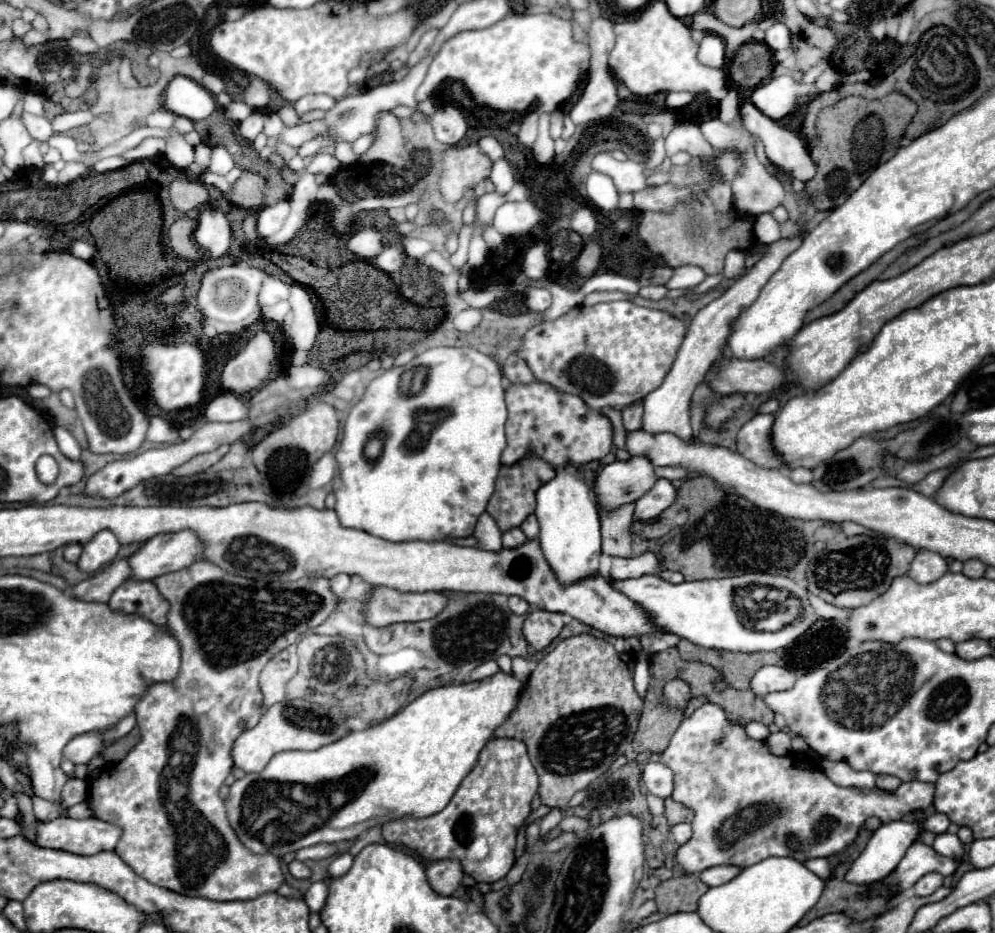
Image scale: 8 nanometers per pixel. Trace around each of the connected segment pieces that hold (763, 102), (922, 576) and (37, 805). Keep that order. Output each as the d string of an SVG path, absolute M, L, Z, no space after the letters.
M791 46L790 50L780 52L779 58L783 61L776 62L770 80L765 85L759 85L750 97L750 101L757 105L759 111L763 111L775 121L781 120L795 110L798 97L815 91L813 83L801 85L800 80L805 72L799 69L799 75L796 75L796 72L791 74L793 62L797 63Z
M919 551L909 567L909 577L917 583L933 583L949 571L945 557L935 555L933 551Z
M61 793L61 803L53 803L53 801L47 801L47 799L41 799L41 797L35 797L33 799L33 809L35 809L35 817L41 819L41 821L51 821L61 813L61 805L63 803L63 793Z

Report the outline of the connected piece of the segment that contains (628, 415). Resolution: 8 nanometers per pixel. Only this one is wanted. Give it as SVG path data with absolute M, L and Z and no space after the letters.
M637 401L635 405L623 409L623 425L627 431L639 429L641 421L643 421L643 401Z

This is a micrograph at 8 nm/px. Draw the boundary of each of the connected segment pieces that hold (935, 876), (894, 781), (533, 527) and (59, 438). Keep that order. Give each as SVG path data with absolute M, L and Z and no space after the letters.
M927 873L927 875L923 875L923 877L915 883L915 895L927 897L927 895L931 895L935 889L939 889L941 885L943 885L943 875L939 875L939 873Z
M879 775L877 777L877 787L883 791L895 791L899 785L901 785L901 781L897 777L891 777L891 775Z
M529 515L529 517L523 521L521 531L523 531L529 539L537 539L537 535L539 535L539 523L537 523L537 517L535 517L535 515Z
M55 427L53 433L55 433L55 441L57 441L61 453L63 453L65 457L69 457L69 459L79 459L81 447L79 447L79 443L75 441L75 437L73 437L67 429L63 429L63 427Z

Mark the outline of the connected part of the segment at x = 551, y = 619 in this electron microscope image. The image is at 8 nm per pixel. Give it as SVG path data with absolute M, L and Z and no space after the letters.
M533 611L527 615L523 623L523 637L535 651L543 651L553 639L559 637L567 617L563 613L549 613L549 611Z

